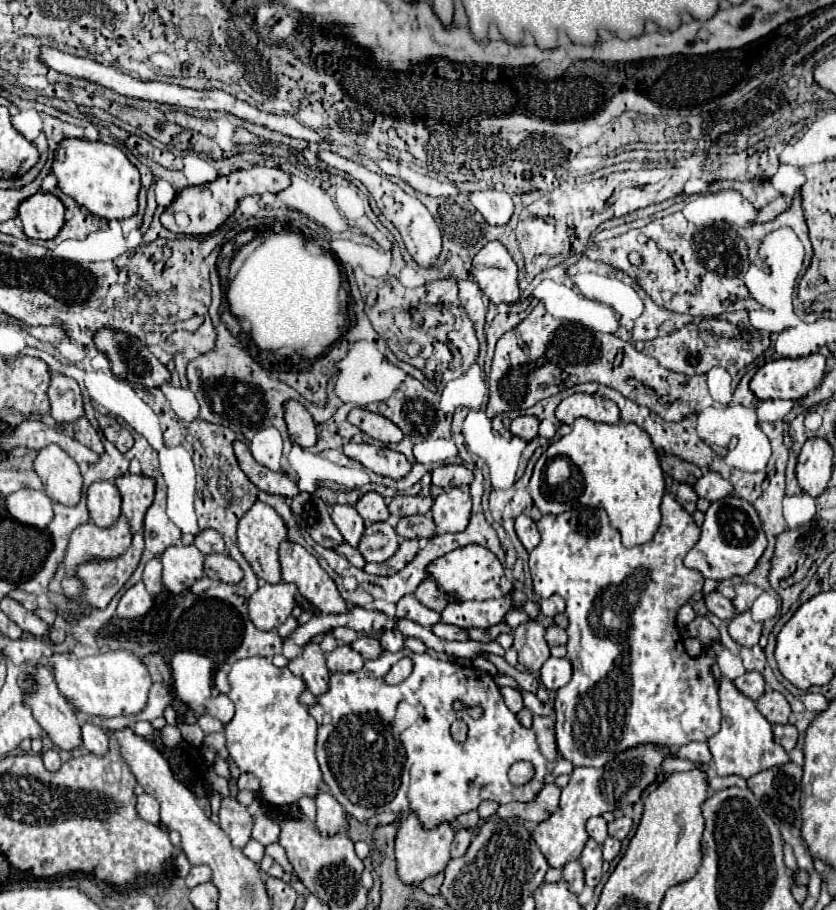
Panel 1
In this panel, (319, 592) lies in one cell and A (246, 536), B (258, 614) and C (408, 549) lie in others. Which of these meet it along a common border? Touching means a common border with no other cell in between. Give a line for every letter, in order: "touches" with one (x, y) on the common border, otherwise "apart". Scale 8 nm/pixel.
A: touches (279, 559)
B: touches (291, 583)
C: apart

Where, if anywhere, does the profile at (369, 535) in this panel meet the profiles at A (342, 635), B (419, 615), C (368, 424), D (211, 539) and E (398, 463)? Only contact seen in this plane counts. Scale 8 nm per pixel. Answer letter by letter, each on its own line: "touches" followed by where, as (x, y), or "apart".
A: apart
B: apart
C: apart
D: apart
E: apart

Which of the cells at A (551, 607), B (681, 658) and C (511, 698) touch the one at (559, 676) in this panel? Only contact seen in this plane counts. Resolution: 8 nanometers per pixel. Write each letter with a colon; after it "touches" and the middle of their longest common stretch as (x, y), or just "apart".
A: apart
B: touches (571, 674)
C: apart

